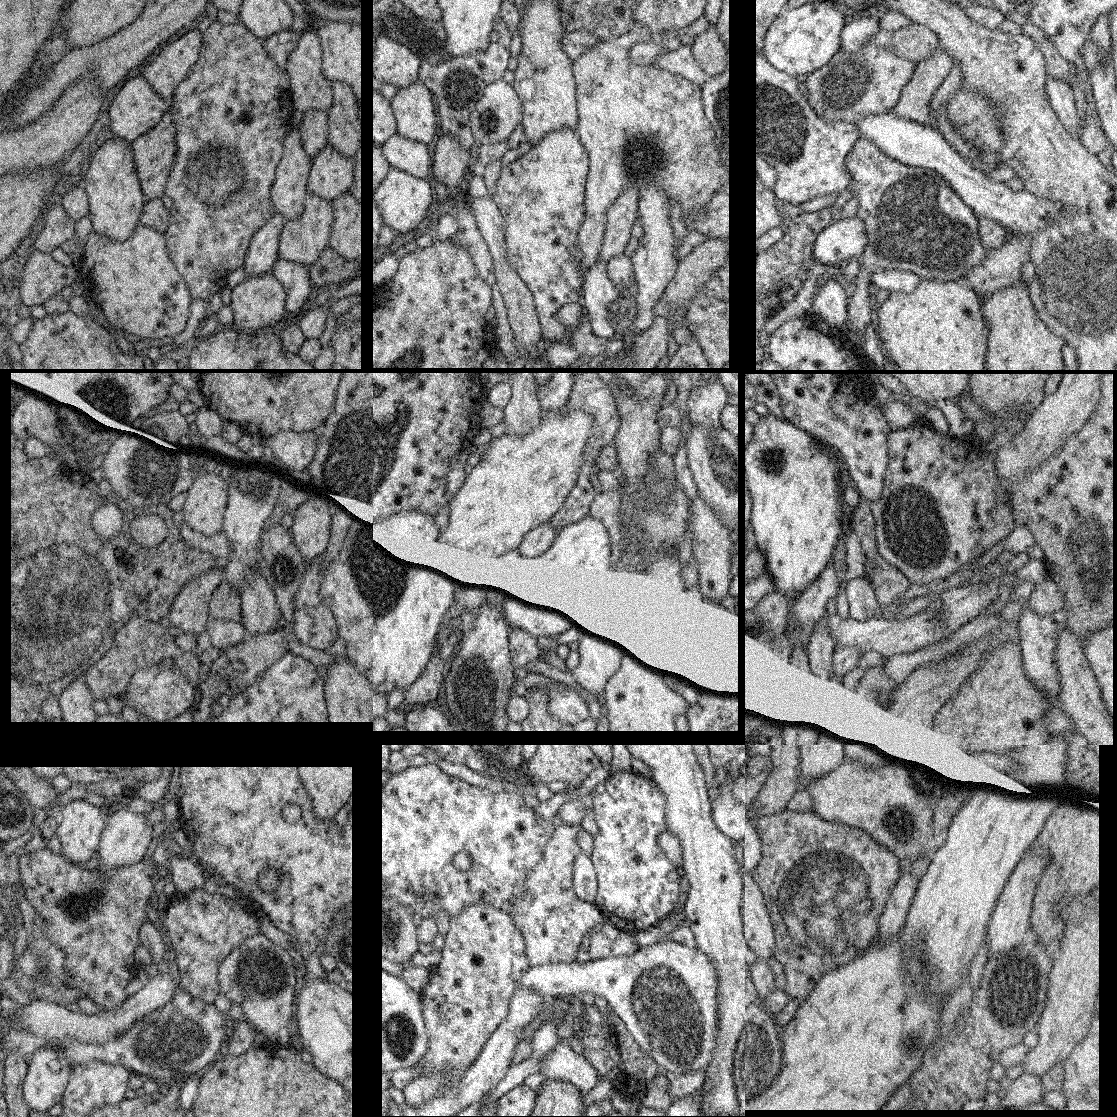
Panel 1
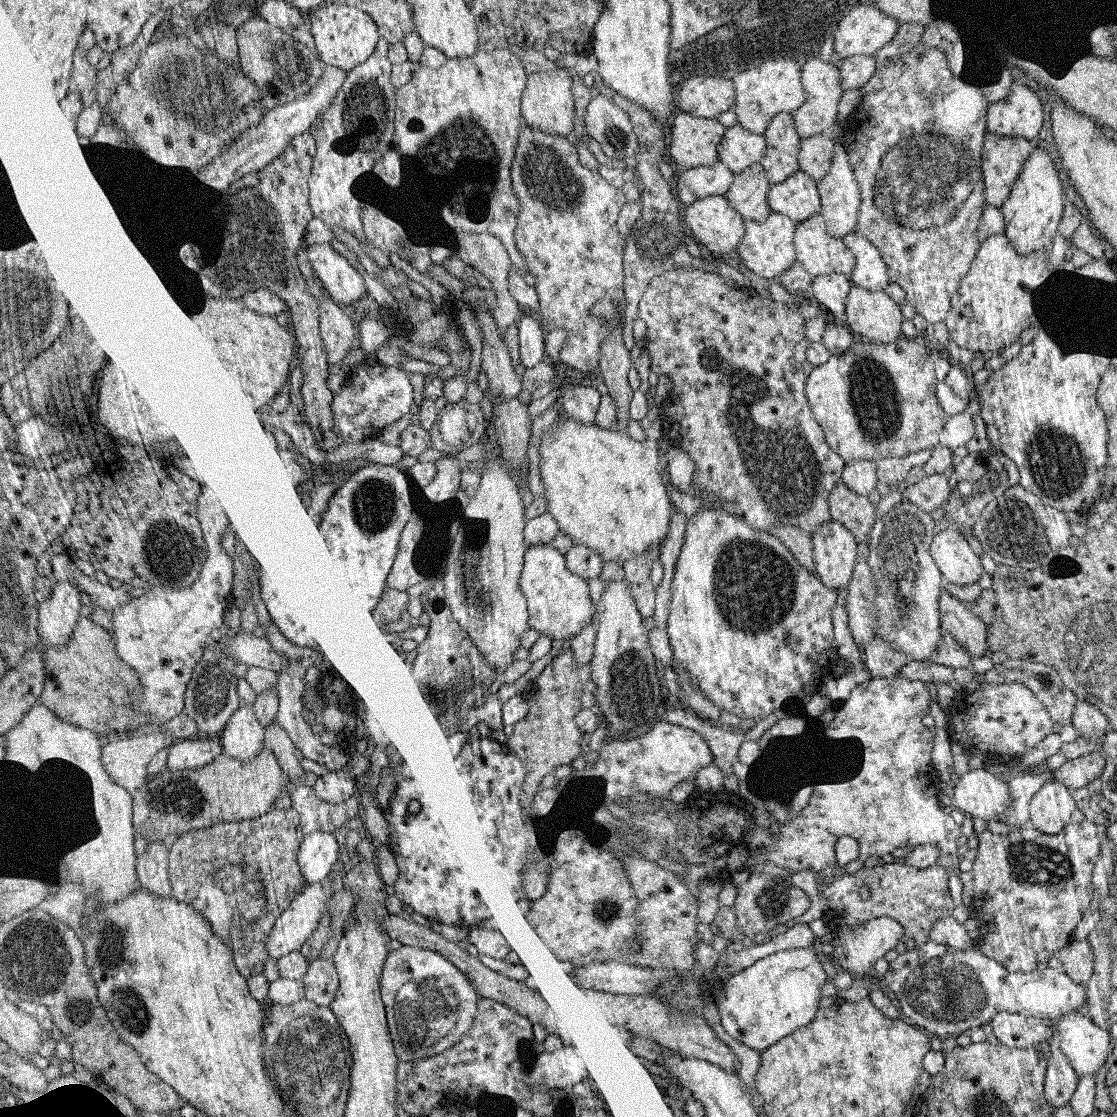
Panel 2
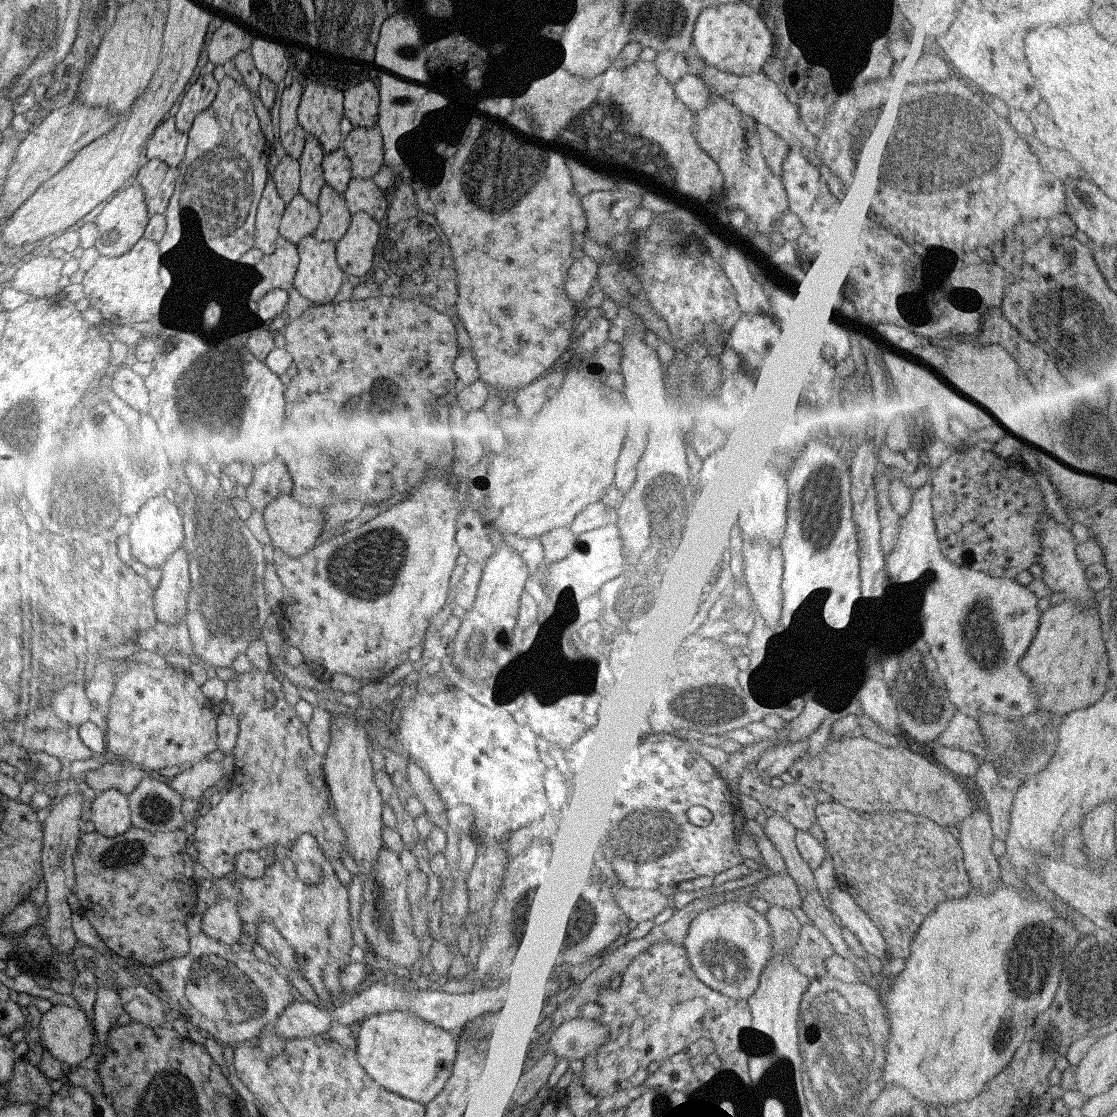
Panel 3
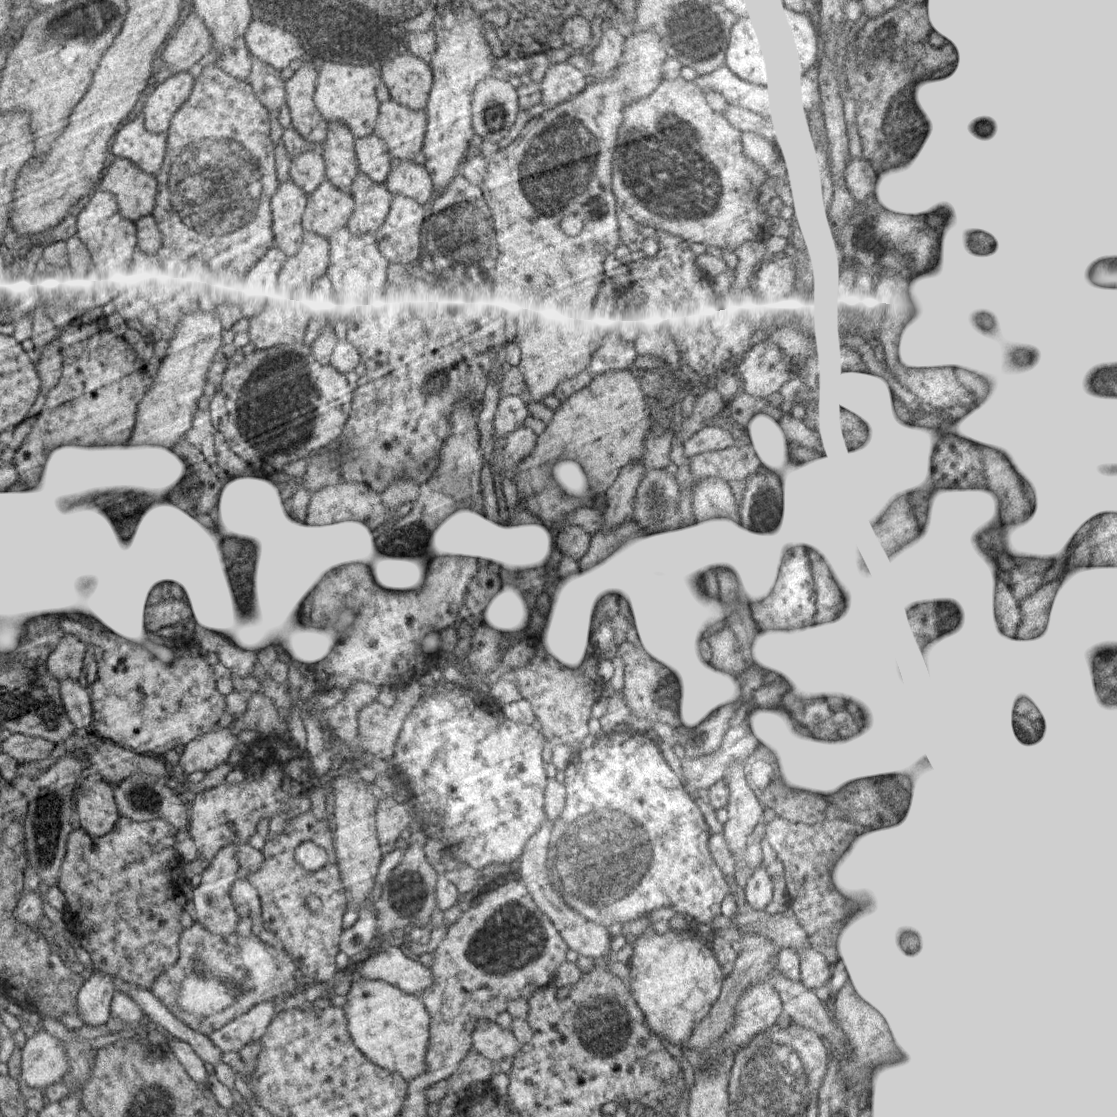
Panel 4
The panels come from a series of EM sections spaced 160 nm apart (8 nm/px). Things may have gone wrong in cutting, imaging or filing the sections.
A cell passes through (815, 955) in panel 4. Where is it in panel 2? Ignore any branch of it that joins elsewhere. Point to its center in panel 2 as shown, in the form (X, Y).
(293, 927)

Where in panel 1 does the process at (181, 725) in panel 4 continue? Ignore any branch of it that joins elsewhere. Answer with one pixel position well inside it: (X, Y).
(161, 695)

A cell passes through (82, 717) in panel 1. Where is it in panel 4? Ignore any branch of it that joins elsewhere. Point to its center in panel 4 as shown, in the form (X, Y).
(65, 661)

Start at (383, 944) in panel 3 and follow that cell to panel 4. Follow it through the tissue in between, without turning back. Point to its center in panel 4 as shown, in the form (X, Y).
(391, 818)

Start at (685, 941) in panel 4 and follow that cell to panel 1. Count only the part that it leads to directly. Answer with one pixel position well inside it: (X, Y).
(667, 996)

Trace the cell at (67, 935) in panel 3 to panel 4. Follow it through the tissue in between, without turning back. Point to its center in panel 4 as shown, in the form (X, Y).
(47, 829)

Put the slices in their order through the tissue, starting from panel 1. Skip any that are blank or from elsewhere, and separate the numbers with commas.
1, 2, 3, 4

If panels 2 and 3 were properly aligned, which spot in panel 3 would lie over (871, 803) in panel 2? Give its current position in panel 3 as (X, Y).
(281, 798)

